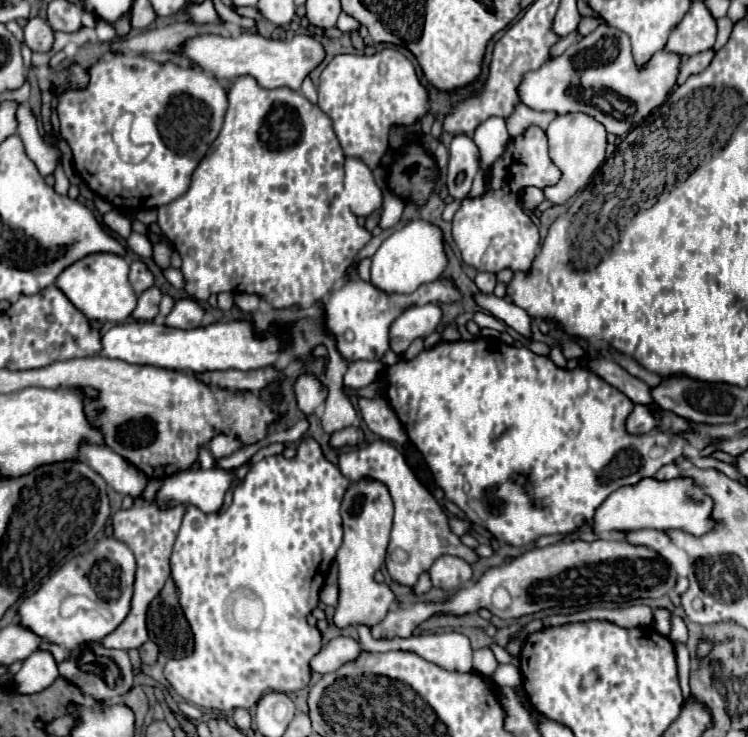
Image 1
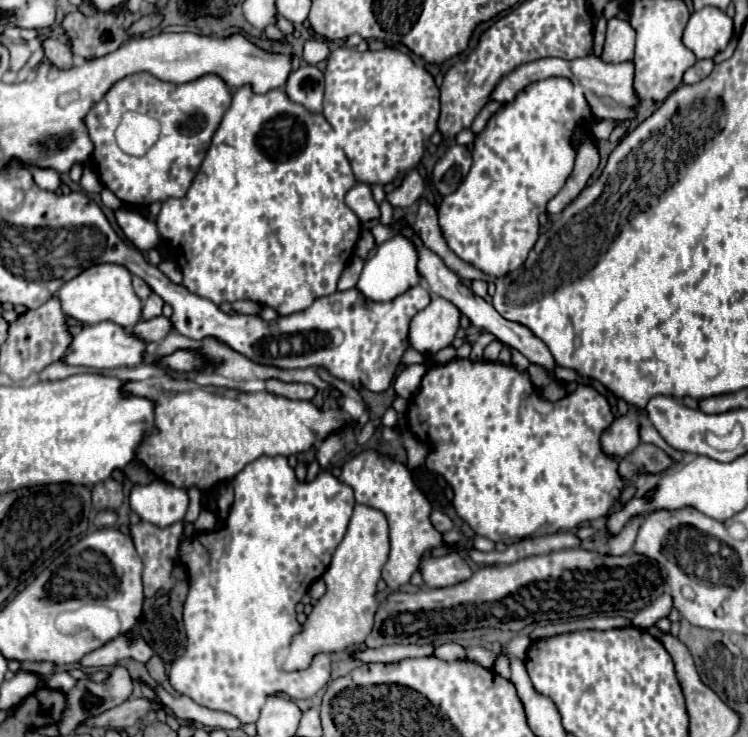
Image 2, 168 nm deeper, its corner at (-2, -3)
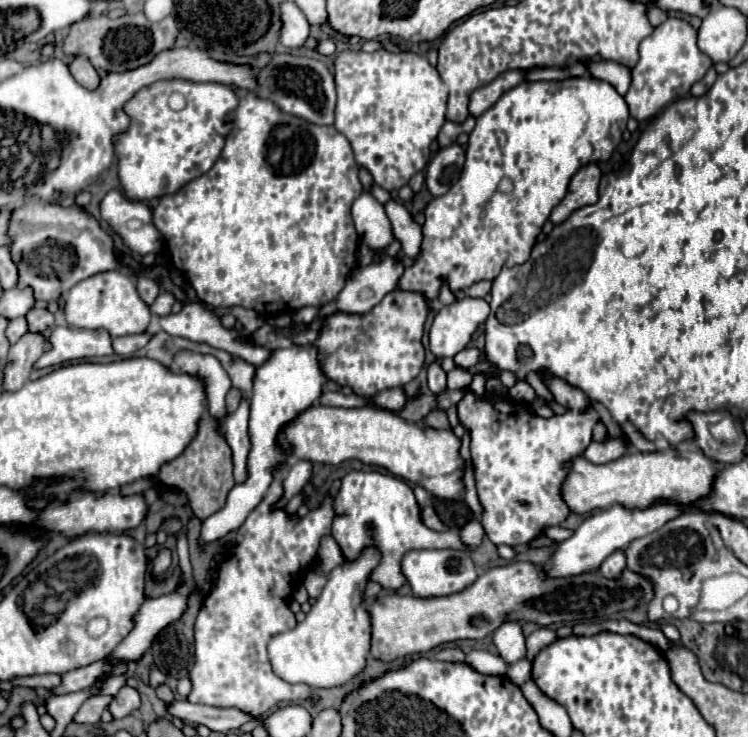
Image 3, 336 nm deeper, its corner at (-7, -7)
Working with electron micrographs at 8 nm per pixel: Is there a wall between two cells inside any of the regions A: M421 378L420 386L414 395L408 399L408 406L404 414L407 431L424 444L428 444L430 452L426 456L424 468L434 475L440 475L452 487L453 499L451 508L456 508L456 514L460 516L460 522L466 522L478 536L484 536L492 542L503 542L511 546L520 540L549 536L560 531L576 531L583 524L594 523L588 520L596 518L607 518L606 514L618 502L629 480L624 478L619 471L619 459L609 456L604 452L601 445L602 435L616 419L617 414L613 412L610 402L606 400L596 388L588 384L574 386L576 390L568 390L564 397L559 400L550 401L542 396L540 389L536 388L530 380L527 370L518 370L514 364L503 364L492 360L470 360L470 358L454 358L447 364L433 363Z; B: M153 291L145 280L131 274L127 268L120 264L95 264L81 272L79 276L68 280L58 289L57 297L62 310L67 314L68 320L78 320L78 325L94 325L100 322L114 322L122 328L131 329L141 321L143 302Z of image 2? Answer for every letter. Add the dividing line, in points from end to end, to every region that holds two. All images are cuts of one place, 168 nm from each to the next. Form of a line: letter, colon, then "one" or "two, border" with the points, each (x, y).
A: one
B: two, border (133, 275), (131, 277), (133, 291), (142, 303)

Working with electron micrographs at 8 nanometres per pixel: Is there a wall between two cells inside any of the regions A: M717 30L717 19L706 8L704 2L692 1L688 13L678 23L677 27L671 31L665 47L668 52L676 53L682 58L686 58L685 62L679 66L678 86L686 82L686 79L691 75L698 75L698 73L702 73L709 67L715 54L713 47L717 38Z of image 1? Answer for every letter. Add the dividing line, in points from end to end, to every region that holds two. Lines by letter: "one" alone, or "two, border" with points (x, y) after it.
A: two, border (712, 49), (709, 48), (685, 57)

